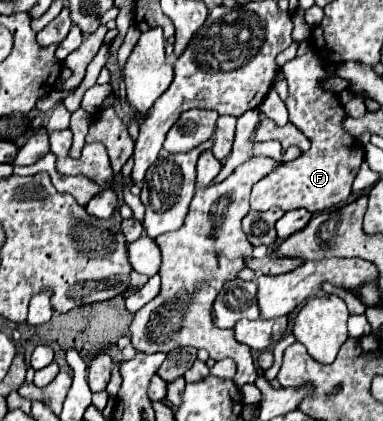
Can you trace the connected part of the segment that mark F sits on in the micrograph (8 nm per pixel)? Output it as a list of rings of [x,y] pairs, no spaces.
[[[316,53],[294,57],[282,67],[282,71],[288,83],[286,107],[290,111],[290,121],[310,139],[310,149],[292,165],[280,165],[252,187],[250,211],[268,211],[270,207],[280,207],[282,211],[306,209],[310,213],[318,213],[336,207],[350,197],[352,181],[366,153],[358,139],[344,133],[342,123],[348,117],[346,109],[340,105],[336,93],[322,89],[326,69],[322,69],[322,61]]]

